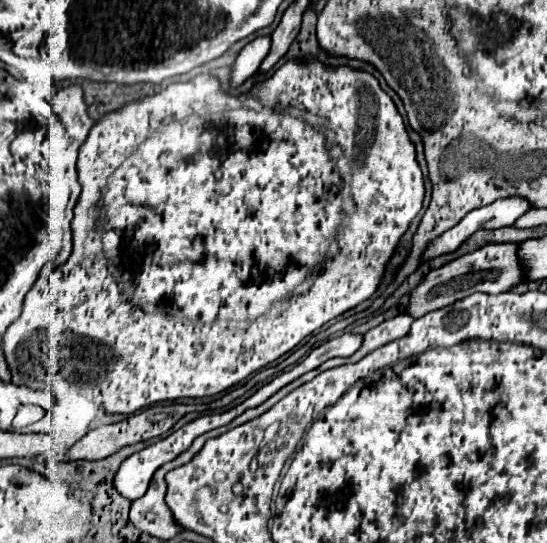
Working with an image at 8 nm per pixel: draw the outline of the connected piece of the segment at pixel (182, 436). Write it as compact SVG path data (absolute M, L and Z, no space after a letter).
M244 401L244 403L240 403L240 405L236 405L236 407L232 407L232 409L224 411L224 413L212 413L212 415L198 417L198 419L186 423L182 429L170 433L166 439L160 439L158 443L154 443L154 445L150 445L150 447L146 447L146 449L142 449L142 451L130 455L130 457L120 465L120 469L116 471L116 477L114 477L114 489L116 489L124 499L128 499L128 501L136 501L138 497L142 497L142 495L146 493L148 483L150 483L154 471L156 471L160 465L164 465L164 463L172 461L172 459L176 459L184 449L188 449L188 447L192 445L192 441L194 441L198 435L202 435L202 433L206 433L206 431L212 431L212 429L216 429L216 427L222 427L222 425L230 423L234 417L238 417L240 413L244 413L248 407L250 407L248 401Z

